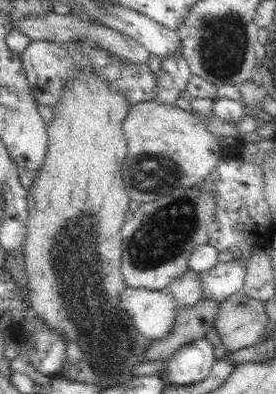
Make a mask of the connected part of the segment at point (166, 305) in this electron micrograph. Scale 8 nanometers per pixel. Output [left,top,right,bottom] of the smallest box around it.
[120,286,179,341]

